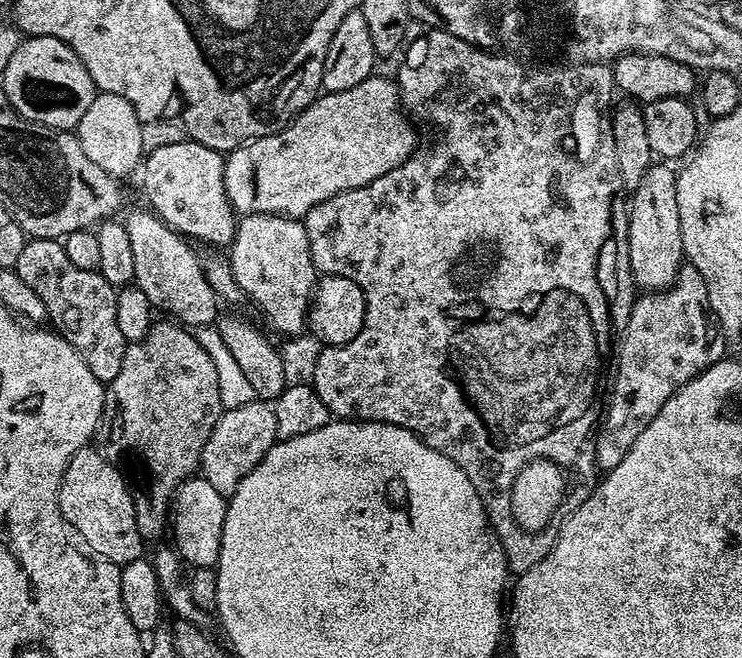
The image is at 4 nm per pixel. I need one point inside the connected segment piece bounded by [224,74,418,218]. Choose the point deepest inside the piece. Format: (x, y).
(345, 139)

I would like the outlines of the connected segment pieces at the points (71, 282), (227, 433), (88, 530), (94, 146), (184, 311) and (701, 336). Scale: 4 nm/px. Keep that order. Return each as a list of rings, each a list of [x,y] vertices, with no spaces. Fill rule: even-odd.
[[[29,239],[22,254],[18,254],[15,266],[18,278],[26,282],[42,298],[48,315],[47,323],[74,346],[74,350],[86,362],[90,374],[102,382],[112,380],[122,370],[122,358],[129,341],[122,338],[118,327],[117,289],[113,288],[99,270],[81,270],[66,258],[66,250],[60,240]]]
[[[251,400],[246,406],[234,406],[221,411],[214,430],[210,430],[210,438],[206,438],[206,446],[200,455],[199,475],[203,476],[218,494],[230,498],[234,490],[266,458],[266,454],[278,443],[274,407],[267,400]]]
[[[92,446],[79,448],[60,483],[60,515],[66,524],[82,534],[84,542],[99,559],[123,566],[145,555],[146,542],[138,530],[132,488],[125,473],[121,469],[120,472]]]
[[[97,94],[94,102],[90,102],[90,110],[82,114],[82,122],[74,131],[80,139],[86,158],[90,158],[90,162],[98,162],[98,166],[102,166],[102,170],[106,170],[106,174],[111,176],[125,178],[135,168],[137,171],[145,159],[146,128],[138,118],[134,106],[130,106],[126,98]]]
[[[151,210],[143,211],[132,212],[123,221],[134,249],[135,287],[146,294],[153,309],[169,312],[173,321],[193,329],[211,325],[218,316],[218,298],[204,273],[205,265],[202,260],[200,264],[193,245],[171,224]]]
[[[681,264],[680,273],[669,288],[641,297],[633,303],[628,325],[620,338],[616,380],[610,384],[606,411],[594,440],[597,469],[611,470],[618,466],[630,454],[630,446],[638,442],[638,434],[650,426],[672,395],[726,356],[726,337],[712,312],[706,282],[702,282],[702,274],[698,274],[694,265]]]

